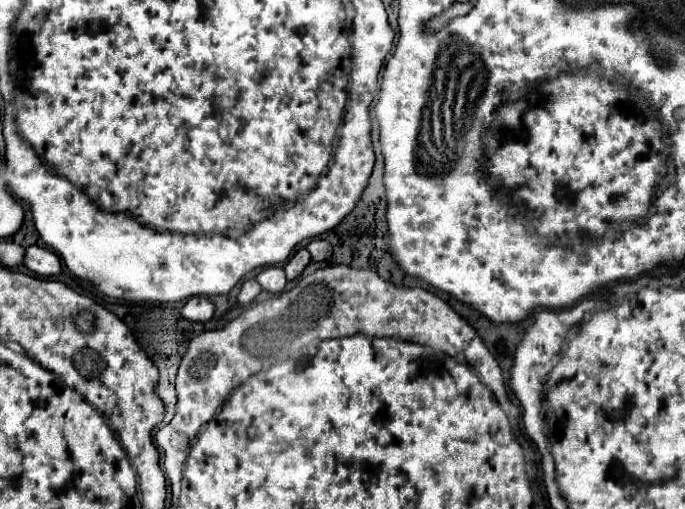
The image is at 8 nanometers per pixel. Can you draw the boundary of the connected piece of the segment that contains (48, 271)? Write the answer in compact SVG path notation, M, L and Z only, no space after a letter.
M27 247L25 249L25 265L41 275L41 277L51 277L51 275L59 275L61 273L61 261L59 257L43 247Z

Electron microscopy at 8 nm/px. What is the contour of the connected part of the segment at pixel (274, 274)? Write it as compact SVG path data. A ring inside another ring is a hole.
M267 267L257 275L259 285L269 293L281 293L285 289L285 271L281 267Z

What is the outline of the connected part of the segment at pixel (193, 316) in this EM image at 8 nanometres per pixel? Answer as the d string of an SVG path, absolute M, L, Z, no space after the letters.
M191 297L181 309L181 315L189 321L209 321L213 317L215 305L207 297Z

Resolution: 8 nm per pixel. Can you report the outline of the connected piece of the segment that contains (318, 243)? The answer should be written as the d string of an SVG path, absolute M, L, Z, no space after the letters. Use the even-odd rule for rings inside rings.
M313 239L307 245L307 251L311 253L313 261L325 261L331 255L331 243L325 241L325 239Z

